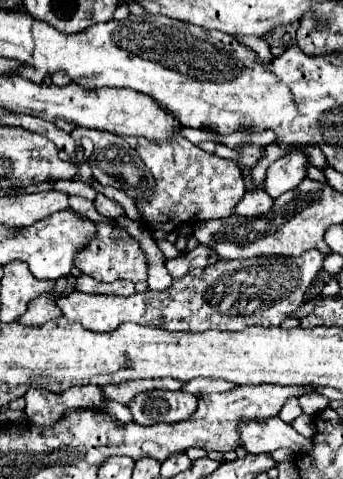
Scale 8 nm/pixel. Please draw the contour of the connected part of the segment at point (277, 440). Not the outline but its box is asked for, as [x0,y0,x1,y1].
[240,416,312,454]

